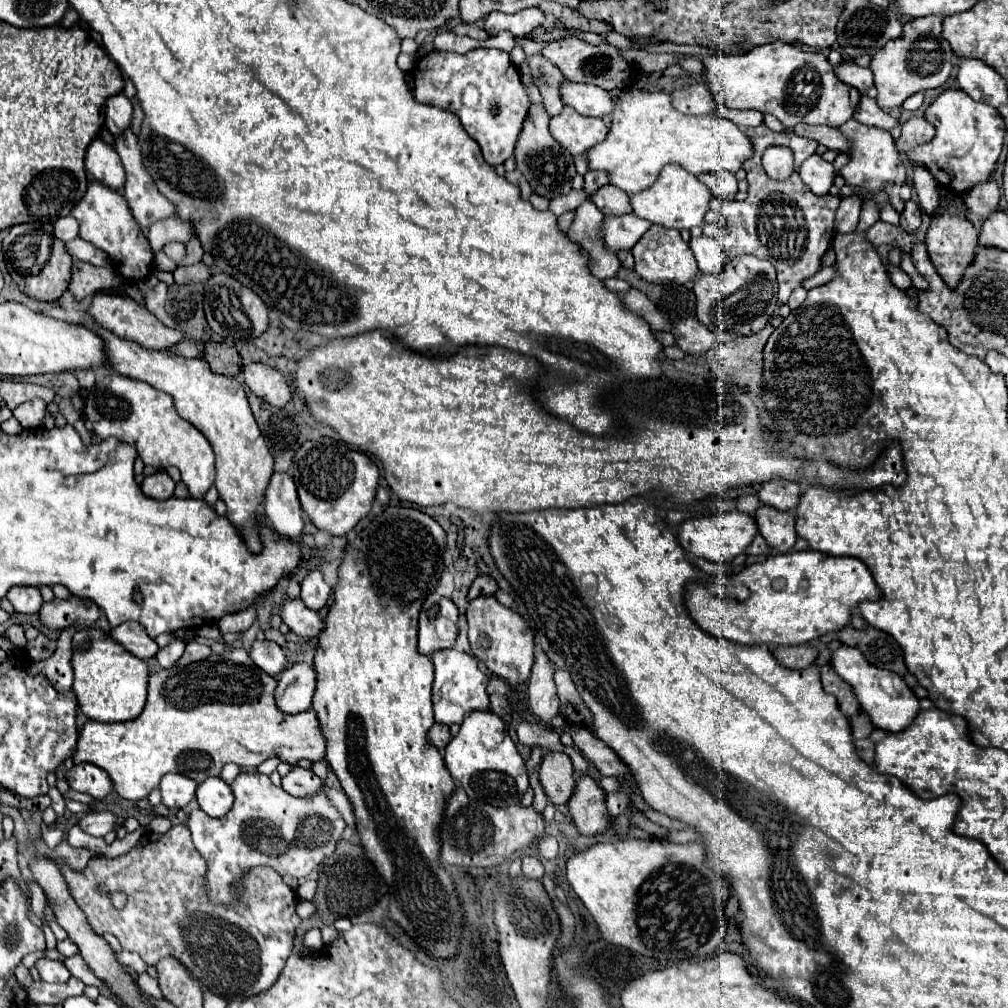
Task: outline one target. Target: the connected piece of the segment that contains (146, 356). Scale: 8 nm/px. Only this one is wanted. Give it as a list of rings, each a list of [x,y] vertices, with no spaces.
[[[85,314],[81,324],[89,330],[95,330],[95,334],[105,342],[105,362],[109,368],[167,392],[175,402],[177,414],[205,434],[215,452],[215,486],[227,504],[227,518],[241,528],[247,546],[253,552],[259,552],[259,512],[265,500],[265,488],[273,474],[273,458],[253,418],[243,386],[231,376],[211,372],[203,358],[183,358],[171,354],[171,350],[147,350],[137,342],[123,340],[99,326],[91,314]]]

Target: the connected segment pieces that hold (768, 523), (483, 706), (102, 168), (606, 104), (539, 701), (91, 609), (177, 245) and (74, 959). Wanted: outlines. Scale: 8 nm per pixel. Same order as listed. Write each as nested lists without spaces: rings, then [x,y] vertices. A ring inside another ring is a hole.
[[[759,506],[755,514],[757,528],[765,538],[767,546],[775,552],[791,552],[797,540],[795,514],[779,512],[771,506]]]
[[[439,650],[431,654],[431,662],[435,666],[435,680],[433,680],[433,712],[435,722],[439,724],[461,724],[467,714],[475,710],[487,710],[489,708],[489,694],[487,694],[487,682],[489,674],[479,666],[479,662],[457,650]]]
[[[99,138],[93,140],[87,150],[85,168],[97,182],[111,190],[121,190],[125,186],[125,168],[119,154]]]
[[[565,82],[561,86],[561,96],[563,102],[573,106],[577,112],[585,114],[585,116],[607,116],[615,110],[615,100],[611,98],[611,94],[599,86],[591,86],[591,84],[573,84],[573,82]]]
[[[539,652],[535,656],[531,680],[527,686],[527,702],[525,708],[533,714],[539,722],[549,724],[551,718],[559,712],[559,698],[557,688],[553,682],[555,664],[547,658],[547,654]]]
[[[67,598],[67,600],[51,600],[51,602],[43,602],[41,610],[39,610],[39,620],[45,628],[51,630],[65,630],[71,626],[77,628],[87,628],[91,624],[97,622],[101,610],[97,610],[95,604],[91,602],[83,602],[81,598]]]
[[[169,242],[169,244],[165,244],[163,252],[165,252],[171,260],[181,262],[181,260],[183,260],[183,256],[185,256],[185,246],[183,246],[181,242]]]
[[[71,956],[71,958],[67,958],[63,964],[65,964],[67,970],[69,970],[75,978],[79,978],[81,982],[85,982],[85,984],[89,984],[89,986],[97,986],[97,988],[101,990],[101,994],[115,998],[115,996],[111,994],[111,990],[95,976],[95,972],[91,972],[91,968],[85,964],[85,960],[83,960],[81,956]]]

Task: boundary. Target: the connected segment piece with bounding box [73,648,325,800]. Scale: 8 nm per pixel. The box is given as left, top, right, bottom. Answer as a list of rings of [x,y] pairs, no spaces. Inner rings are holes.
[[[243,648],[227,650],[225,654],[211,654],[207,660],[193,662],[189,666],[159,670],[149,676],[147,704],[135,720],[121,724],[99,724],[89,720],[83,724],[73,762],[91,762],[103,768],[113,782],[113,790],[121,798],[141,800],[159,786],[159,780],[167,772],[185,774],[195,782],[203,782],[209,776],[219,776],[221,768],[229,762],[241,768],[257,768],[271,756],[279,756],[291,766],[297,766],[301,758],[307,758],[309,762],[323,760],[325,738],[321,736],[315,712],[309,710],[303,714],[283,714],[275,704],[275,684],[277,680],[259,670]]]

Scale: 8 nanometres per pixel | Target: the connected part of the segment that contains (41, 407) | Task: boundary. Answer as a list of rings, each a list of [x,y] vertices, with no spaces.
[[[33,398],[29,402],[23,402],[13,410],[13,416],[21,422],[23,428],[37,428],[45,416],[45,402],[41,398]]]

